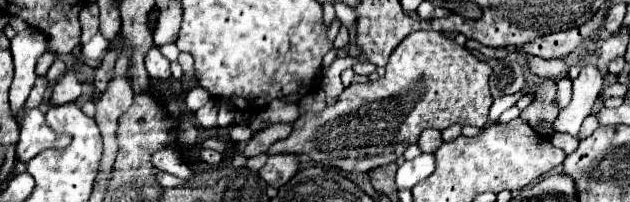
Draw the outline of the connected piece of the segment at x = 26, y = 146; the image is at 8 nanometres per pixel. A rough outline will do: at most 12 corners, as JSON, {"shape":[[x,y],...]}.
{"shape":[[39,109],[27,111],[17,143],[17,161],[27,163],[49,147],[67,147]]}

